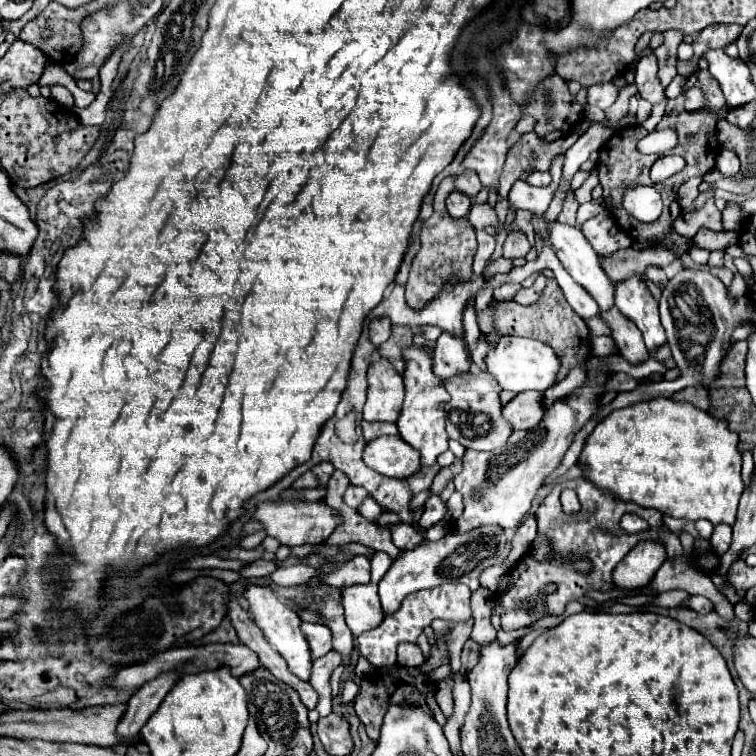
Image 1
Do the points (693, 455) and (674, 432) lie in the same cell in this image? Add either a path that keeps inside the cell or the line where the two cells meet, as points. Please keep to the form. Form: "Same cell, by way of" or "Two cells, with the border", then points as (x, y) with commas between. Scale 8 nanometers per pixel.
Same cell, by way of (687, 442)

